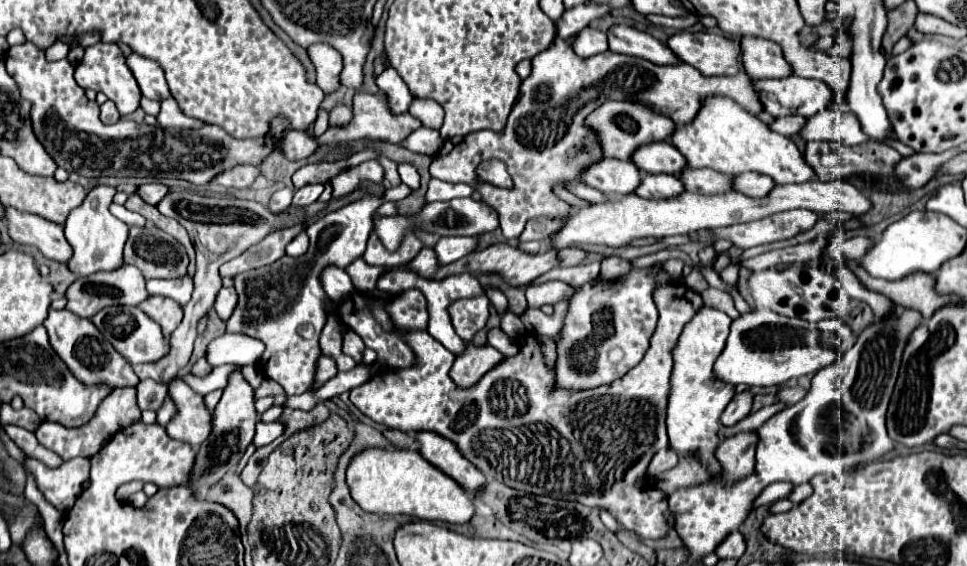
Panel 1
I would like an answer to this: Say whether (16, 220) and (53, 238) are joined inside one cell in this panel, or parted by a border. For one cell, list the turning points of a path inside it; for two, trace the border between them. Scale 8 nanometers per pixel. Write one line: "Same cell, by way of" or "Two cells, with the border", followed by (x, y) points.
Same cell, by way of (35, 227)

